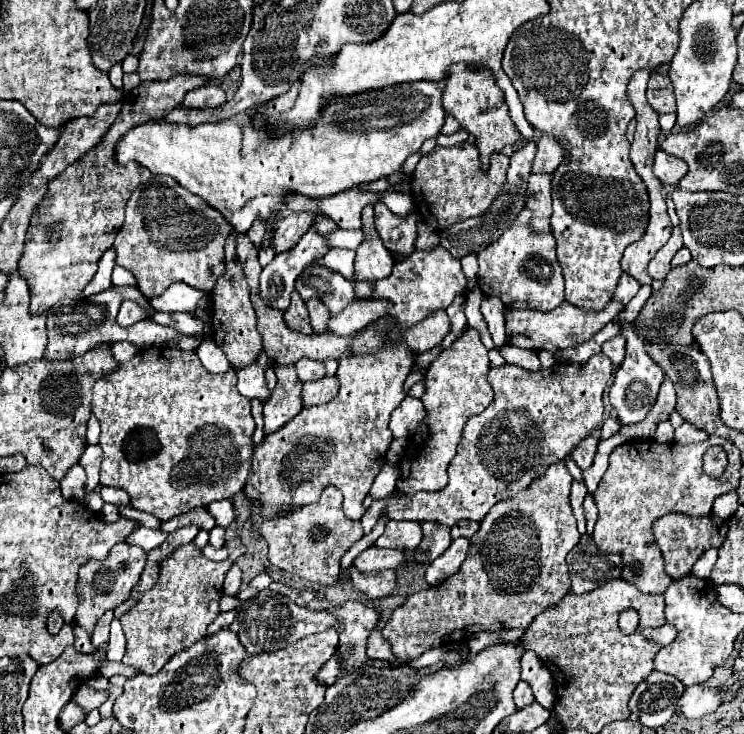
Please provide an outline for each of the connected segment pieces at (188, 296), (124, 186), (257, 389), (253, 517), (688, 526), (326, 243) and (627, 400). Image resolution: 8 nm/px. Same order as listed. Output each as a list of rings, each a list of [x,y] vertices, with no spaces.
[[[176,283],[166,293],[162,293],[162,297],[152,297],[152,299],[148,299],[148,303],[154,311],[186,311],[186,313],[190,313],[198,307],[198,301],[202,297],[204,297],[204,291],[196,291],[196,289],[190,289],[188,285]]]
[[[176,75],[174,79],[168,81],[150,81],[150,83],[140,83],[134,91],[130,91],[124,99],[122,115],[118,115],[116,123],[110,127],[110,131],[102,137],[102,141],[92,147],[84,157],[80,157],[74,165],[70,165],[62,175],[52,179],[48,183],[48,191],[44,199],[38,203],[38,207],[32,213],[30,227],[26,233],[26,245],[22,251],[22,257],[18,261],[18,273],[26,279],[30,287],[30,315],[42,315],[46,313],[56,301],[62,297],[78,299],[82,297],[84,287],[92,281],[92,277],[98,271],[98,261],[108,251],[114,243],[114,235],[120,231],[124,223],[124,207],[132,191],[140,185],[140,165],[130,161],[126,167],[114,163],[114,147],[120,137],[124,137],[134,123],[134,115],[150,115],[150,121],[160,121],[162,115],[168,115],[176,105],[182,103],[184,95],[188,91],[194,91],[196,87],[204,87],[210,83],[210,79],[202,79],[200,75]]]
[[[262,349],[258,359],[248,365],[248,367],[240,367],[236,369],[238,375],[238,391],[248,397],[248,399],[260,399],[262,403],[266,403],[272,395],[272,391],[266,385],[266,367],[268,367],[268,355]]]
[[[326,487],[316,503],[294,507],[286,515],[270,521],[262,519],[258,503],[250,501],[250,521],[260,537],[266,539],[270,547],[268,559],[276,569],[320,585],[334,585],[340,579],[342,555],[364,535],[360,521],[352,521],[342,513],[342,493],[336,487]]]
[[[668,513],[668,515],[660,517],[654,523],[654,537],[660,545],[662,555],[664,555],[666,573],[672,579],[680,579],[680,577],[688,575],[704,551],[708,551],[712,547],[718,549],[724,543],[726,531],[728,531],[728,519],[722,519],[716,515],[688,517],[688,515],[680,515],[680,513]]]
[[[310,229],[308,233],[304,233],[304,237],[298,241],[296,247],[292,247],[290,251],[286,253],[278,253],[274,257],[274,261],[270,265],[266,265],[260,273],[260,297],[264,299],[264,303],[268,307],[274,307],[274,309],[280,309],[280,311],[286,311],[286,307],[290,305],[290,295],[294,291],[294,281],[296,277],[304,271],[304,267],[312,265],[314,259],[320,259],[324,253],[328,253],[330,249],[334,247],[346,247],[346,249],[356,249],[360,243],[364,241],[364,233],[358,229],[358,231],[344,231],[344,229],[336,229],[332,233],[328,233],[326,237],[320,235],[316,229]]]
[[[632,323],[622,327],[622,335],[626,337],[626,359],[622,361],[622,365],[616,371],[616,377],[614,377],[614,383],[610,389],[610,403],[618,411],[618,419],[622,425],[634,425],[634,423],[640,423],[652,409],[652,405],[658,397],[660,383],[664,381],[664,371],[650,359],[650,355],[646,355],[644,343],[642,343],[642,339],[638,339]]]

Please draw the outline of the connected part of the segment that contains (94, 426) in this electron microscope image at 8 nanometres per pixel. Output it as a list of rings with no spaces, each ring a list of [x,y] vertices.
[[[91,413],[91,417],[87,423],[86,442],[87,444],[96,445],[99,443],[100,423]]]

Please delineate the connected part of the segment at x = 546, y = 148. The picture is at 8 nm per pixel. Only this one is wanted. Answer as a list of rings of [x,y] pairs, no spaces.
[[[542,135],[538,141],[538,153],[532,165],[534,173],[552,173],[562,159],[566,157],[564,147],[558,143],[558,139],[554,139],[554,135]]]

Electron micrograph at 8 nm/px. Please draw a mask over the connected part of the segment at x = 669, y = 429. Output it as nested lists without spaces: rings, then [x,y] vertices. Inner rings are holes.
[[[662,421],[662,423],[658,425],[658,429],[656,429],[654,439],[656,439],[658,443],[668,443],[668,441],[672,441],[672,439],[674,439],[674,427],[672,427],[668,421]]]

